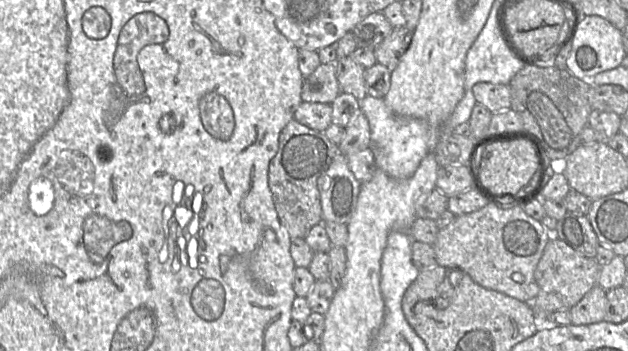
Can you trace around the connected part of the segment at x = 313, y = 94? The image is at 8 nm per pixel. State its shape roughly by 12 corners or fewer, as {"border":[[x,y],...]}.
{"border":[[336,64],[304,79],[304,102],[331,104],[341,93]]}

